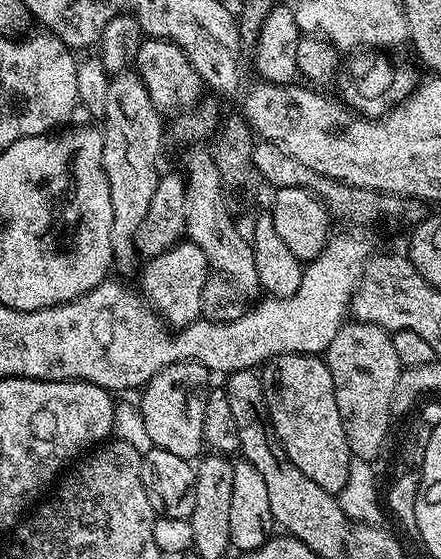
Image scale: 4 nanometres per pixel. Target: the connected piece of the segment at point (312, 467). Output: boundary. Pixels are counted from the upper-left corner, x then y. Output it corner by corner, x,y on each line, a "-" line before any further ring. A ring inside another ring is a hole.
275,355
264,364
260,377
261,388
265,391
265,404
269,410
268,422
272,434
276,435
285,450
285,456
293,462
295,469
307,473
307,477
311,477
319,489
327,489
330,495
340,496
342,489
349,484
354,458
347,445
347,433
343,433
339,405
335,405
331,369
325,364
324,358
316,355

